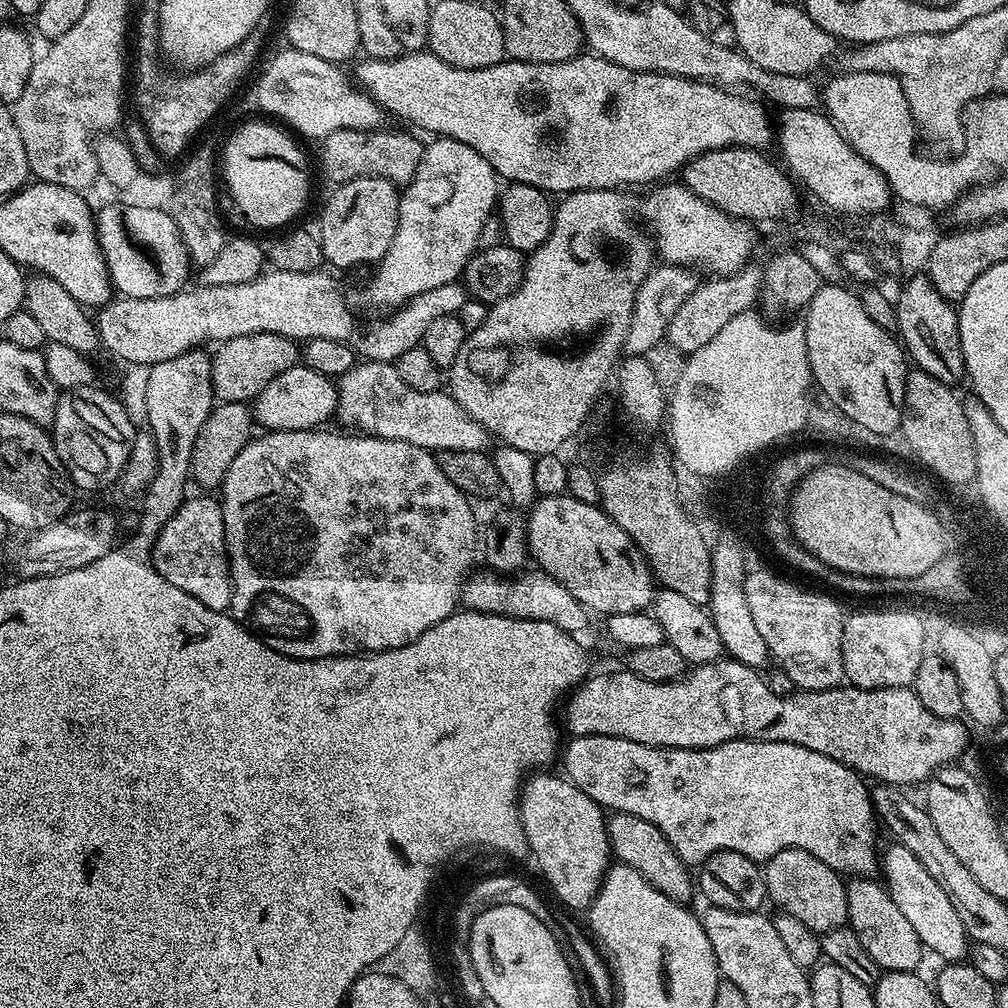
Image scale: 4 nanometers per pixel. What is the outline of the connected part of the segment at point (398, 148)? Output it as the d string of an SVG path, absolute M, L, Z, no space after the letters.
M343 128L334 134L324 137L320 148L320 168L339 186L359 176L384 176L397 186L407 186L418 170L418 162L422 162L422 154L426 147L411 131L384 132L373 130L359 132Z

